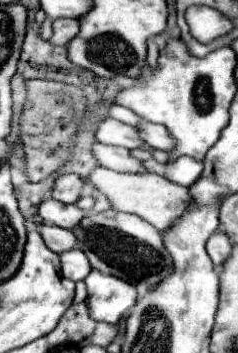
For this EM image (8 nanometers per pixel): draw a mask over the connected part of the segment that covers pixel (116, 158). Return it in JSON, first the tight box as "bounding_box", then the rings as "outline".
{"bounding_box":[93,144,147,174],"outline":[[[95,144],[93,154],[97,156],[99,164],[105,168],[111,168],[115,172],[131,172],[131,174],[141,174],[147,172],[143,162],[133,158],[127,148],[119,146],[107,146],[107,144]]]}

